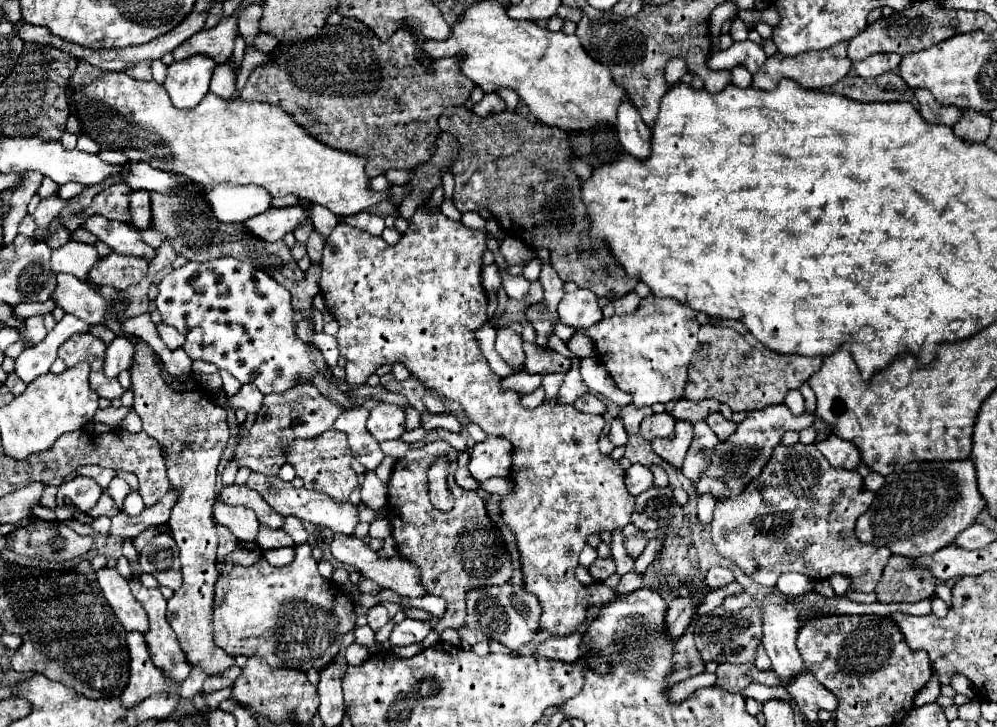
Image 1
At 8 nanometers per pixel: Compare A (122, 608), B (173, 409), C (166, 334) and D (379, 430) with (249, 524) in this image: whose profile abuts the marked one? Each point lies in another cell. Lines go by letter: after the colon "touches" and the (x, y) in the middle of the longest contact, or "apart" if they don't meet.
A: apart
B: touches (212, 511)
C: apart
D: apart

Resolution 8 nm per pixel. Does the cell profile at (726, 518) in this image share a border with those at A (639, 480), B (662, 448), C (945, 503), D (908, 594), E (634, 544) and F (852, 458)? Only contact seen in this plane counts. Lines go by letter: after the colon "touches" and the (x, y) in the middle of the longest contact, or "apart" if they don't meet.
A: apart
B: apart
C: touches (865, 542)
D: touches (882, 573)
E: apart
F: touches (829, 462)

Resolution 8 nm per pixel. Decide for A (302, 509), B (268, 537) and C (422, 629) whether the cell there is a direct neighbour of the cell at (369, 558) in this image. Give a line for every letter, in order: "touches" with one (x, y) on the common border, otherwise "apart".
A: touches (343, 532)
B: apart
C: apart

